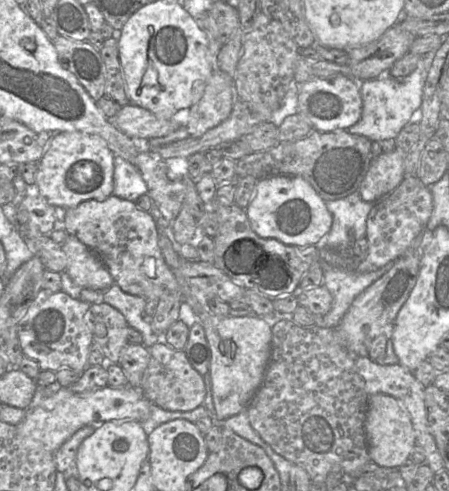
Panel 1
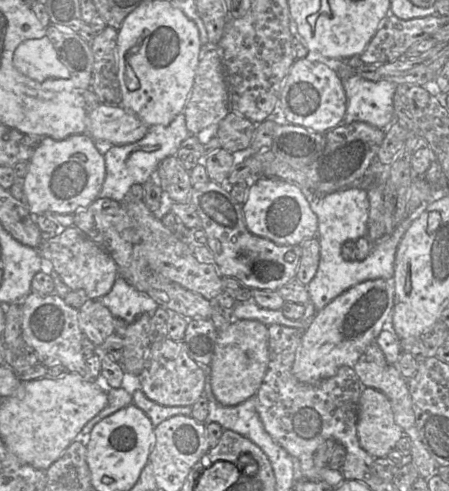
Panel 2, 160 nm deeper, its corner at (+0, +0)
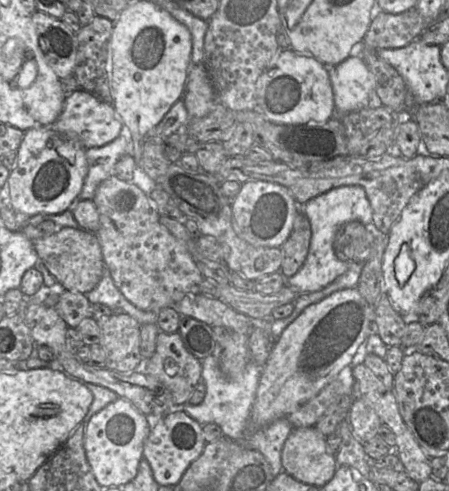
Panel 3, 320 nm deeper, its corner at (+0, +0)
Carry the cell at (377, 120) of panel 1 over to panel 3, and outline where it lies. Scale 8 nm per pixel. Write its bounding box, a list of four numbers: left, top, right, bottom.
[328,56,382,115]

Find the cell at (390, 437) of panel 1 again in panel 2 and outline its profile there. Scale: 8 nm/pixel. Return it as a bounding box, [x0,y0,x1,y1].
[357,387,404,458]

